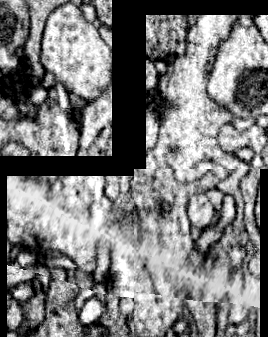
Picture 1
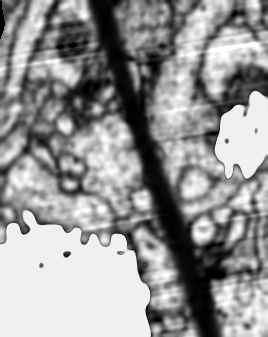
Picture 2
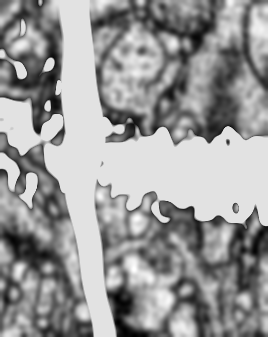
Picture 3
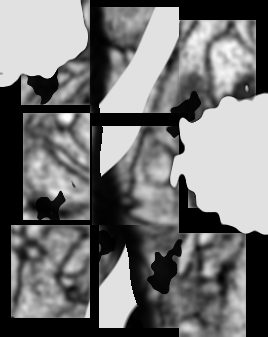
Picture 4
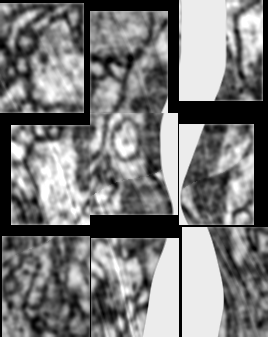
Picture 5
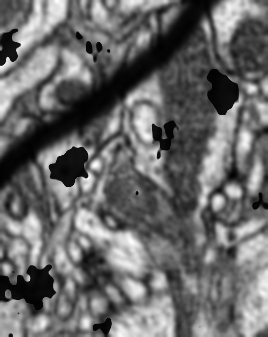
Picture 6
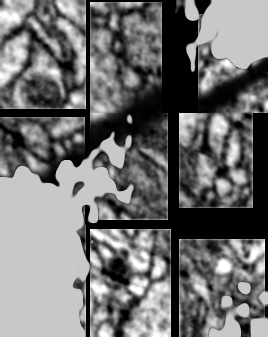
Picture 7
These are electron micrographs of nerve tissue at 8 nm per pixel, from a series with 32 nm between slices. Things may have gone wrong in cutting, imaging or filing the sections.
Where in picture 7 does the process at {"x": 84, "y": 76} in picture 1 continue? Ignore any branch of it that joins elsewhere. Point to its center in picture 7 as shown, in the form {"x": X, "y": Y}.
{"x": 106, "y": 101}

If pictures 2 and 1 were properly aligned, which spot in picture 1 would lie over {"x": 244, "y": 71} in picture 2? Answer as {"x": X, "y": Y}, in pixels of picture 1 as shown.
{"x": 253, "y": 69}

